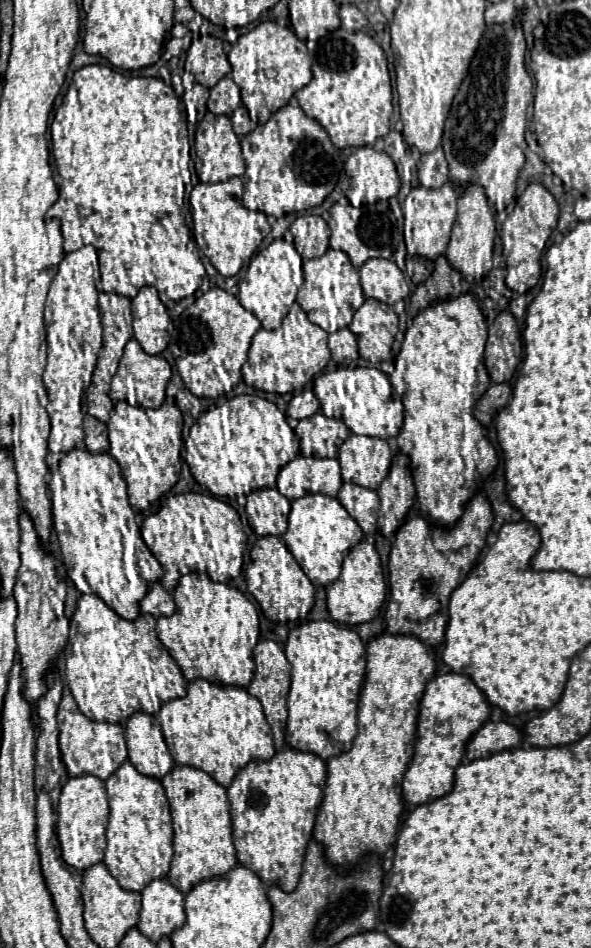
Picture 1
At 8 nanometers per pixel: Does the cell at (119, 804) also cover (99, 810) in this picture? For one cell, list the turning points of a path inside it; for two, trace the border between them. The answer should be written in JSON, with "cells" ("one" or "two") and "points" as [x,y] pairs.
{"cells":"two","points":[[103,862],[104,852],[107,846],[106,830],[110,813],[108,795],[105,789],[105,782]]}

